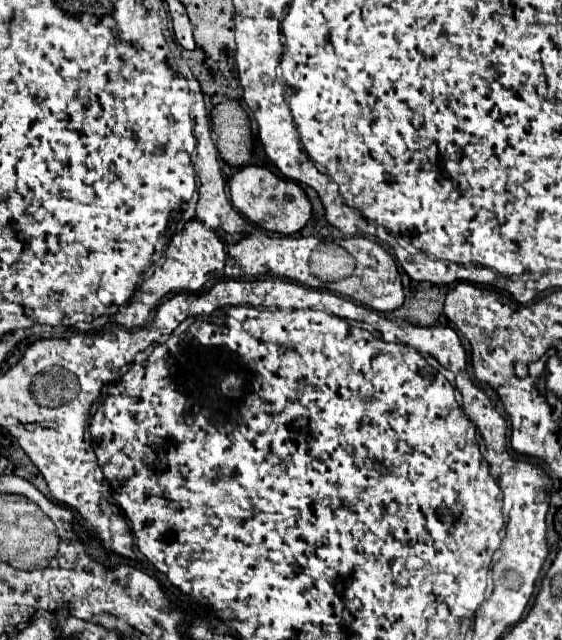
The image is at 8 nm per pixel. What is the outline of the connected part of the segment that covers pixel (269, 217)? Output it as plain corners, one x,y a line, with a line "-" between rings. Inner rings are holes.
247,165
233,175
229,185
231,185
229,191
231,191
233,207
241,211
251,223
267,231
273,231
279,235
293,235
301,231
305,223
311,219
311,203
303,193
303,189
295,181
273,175
265,167

